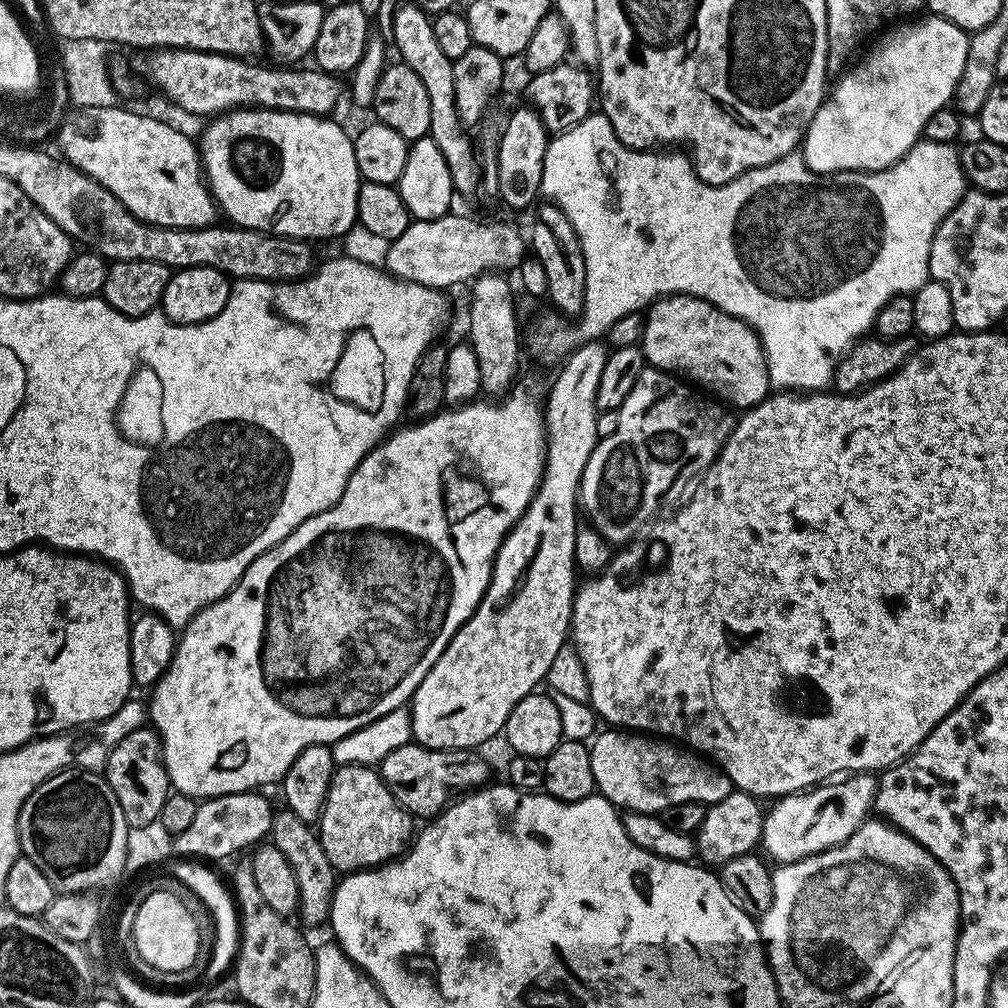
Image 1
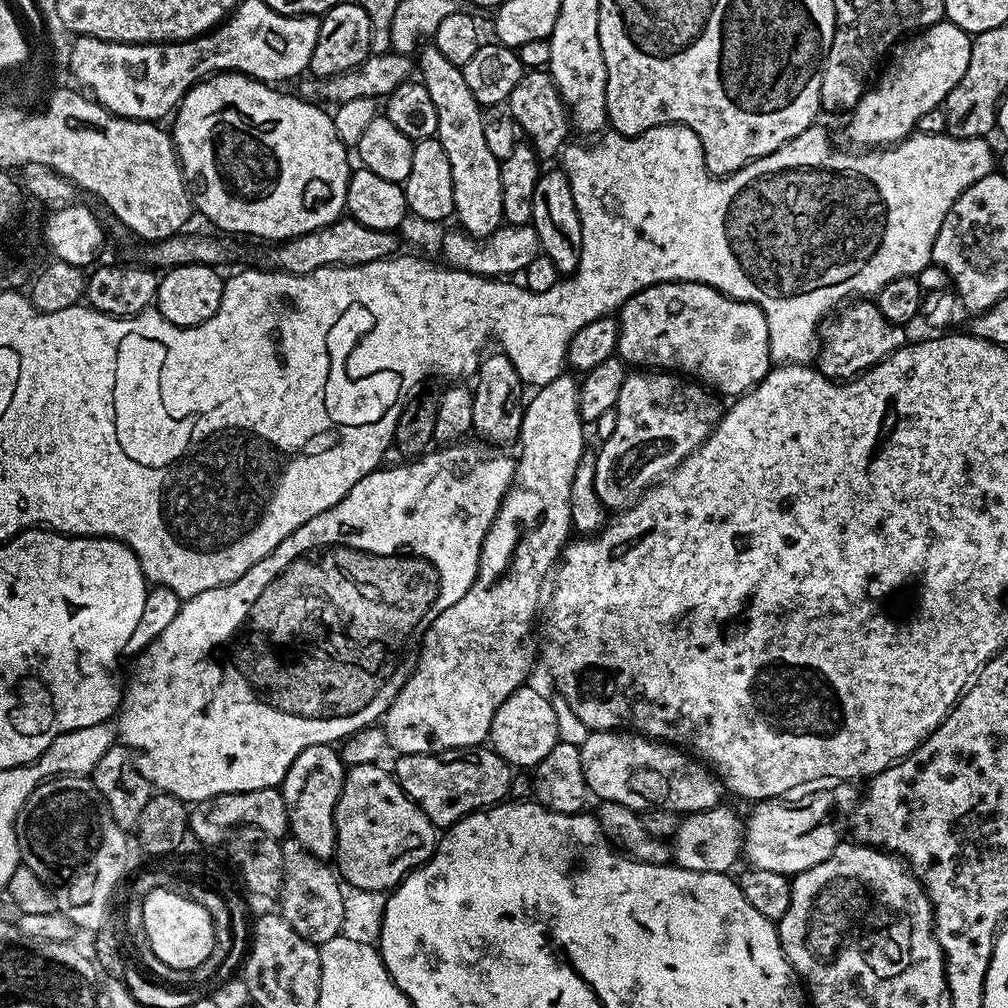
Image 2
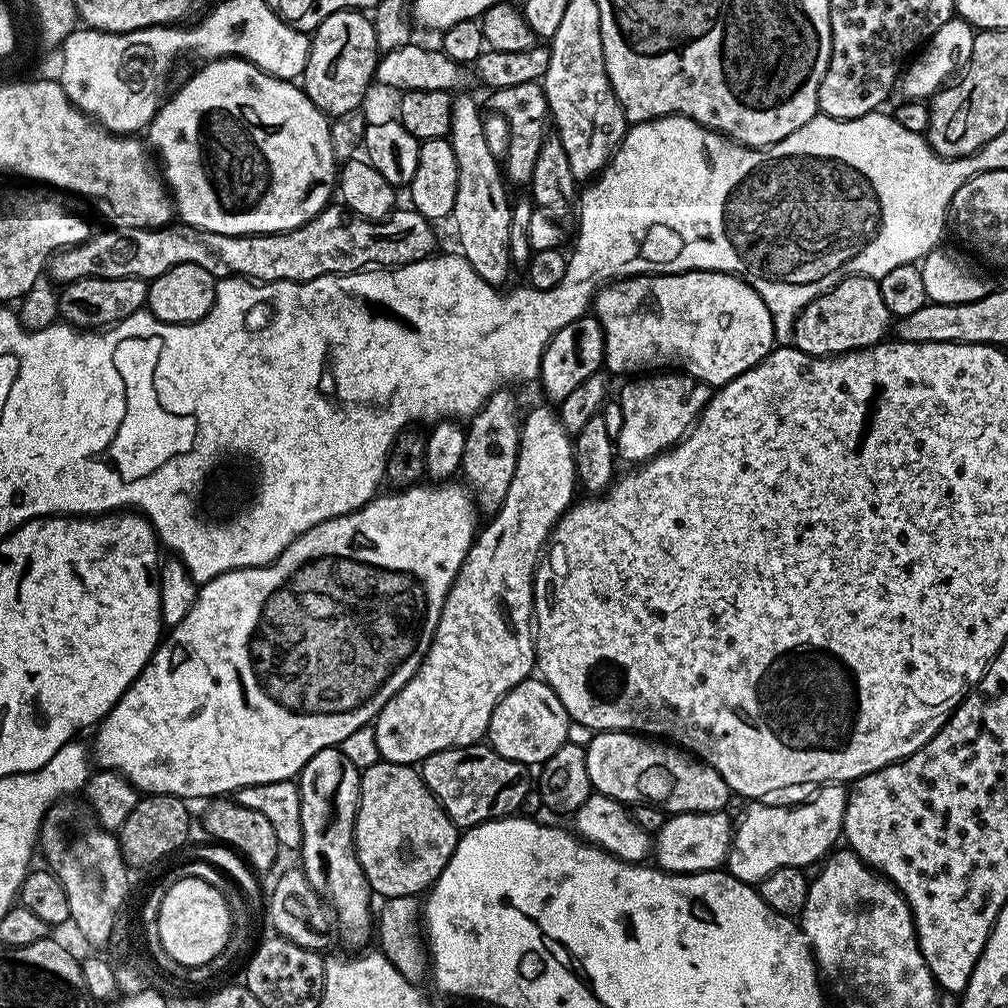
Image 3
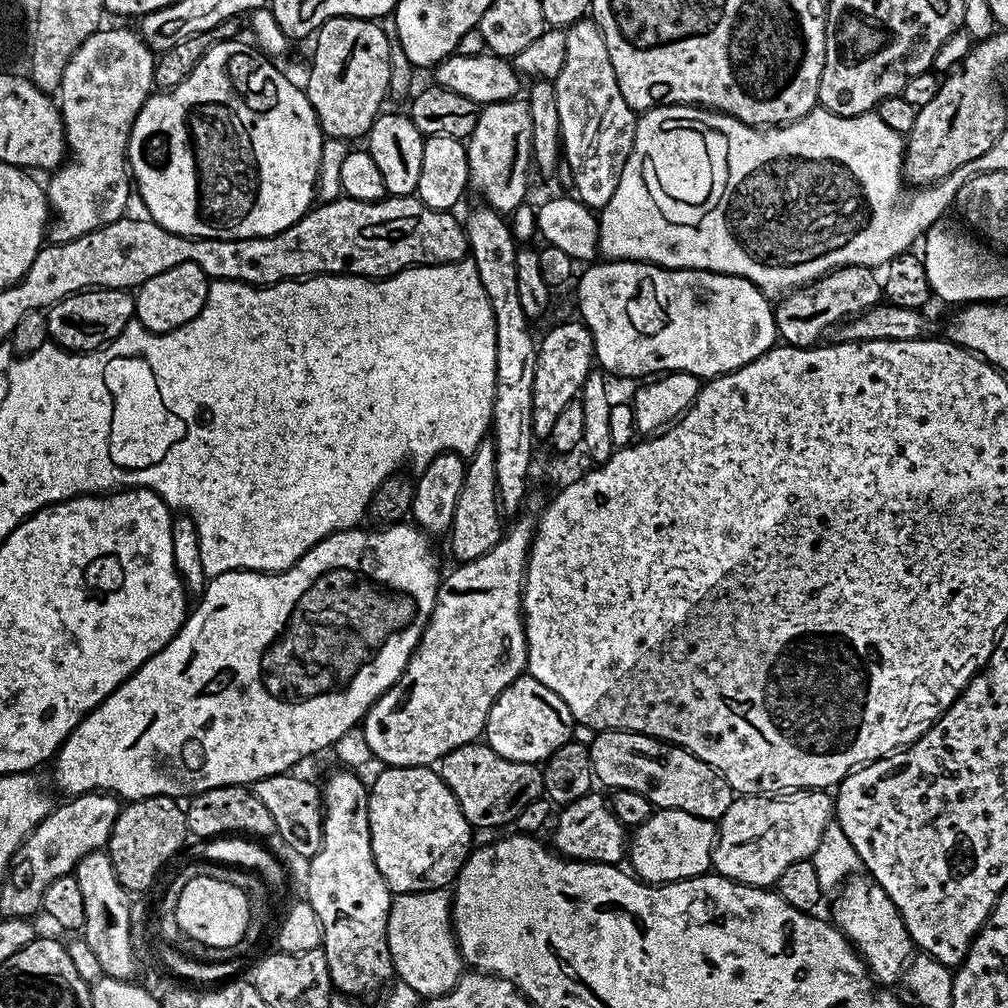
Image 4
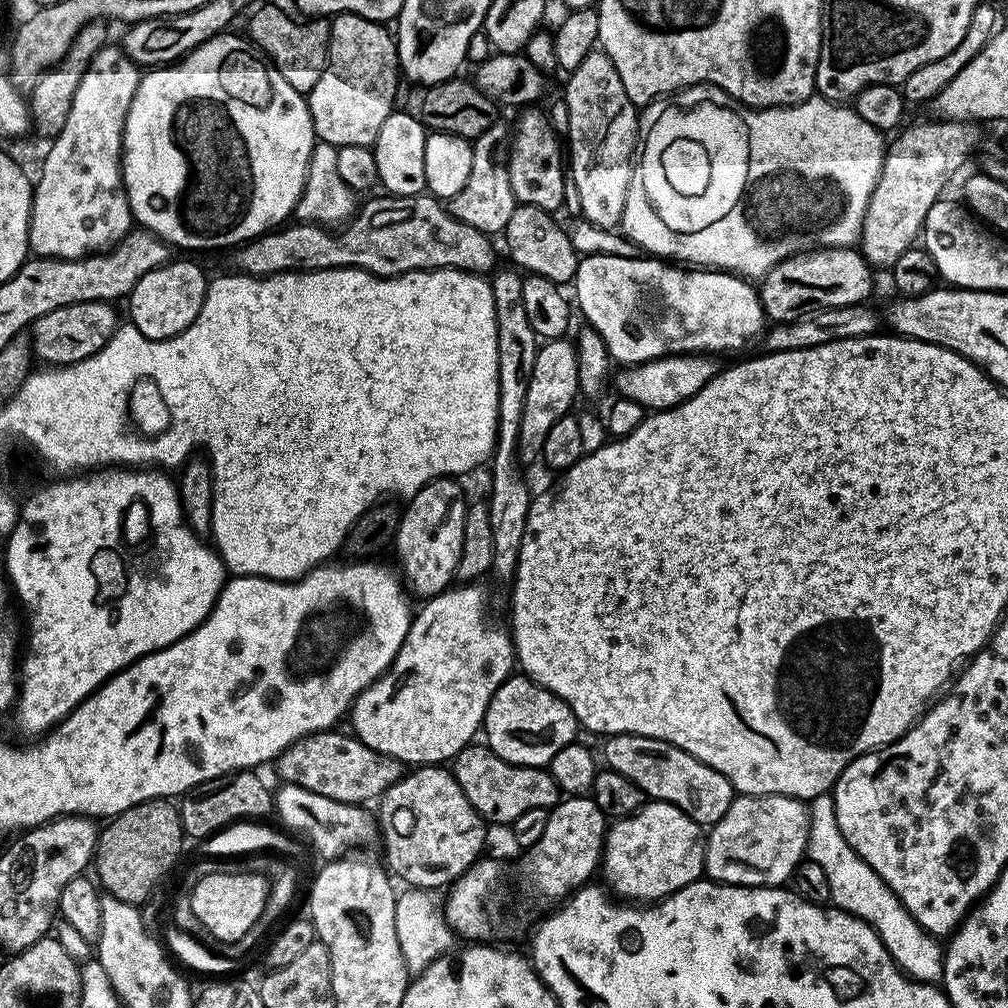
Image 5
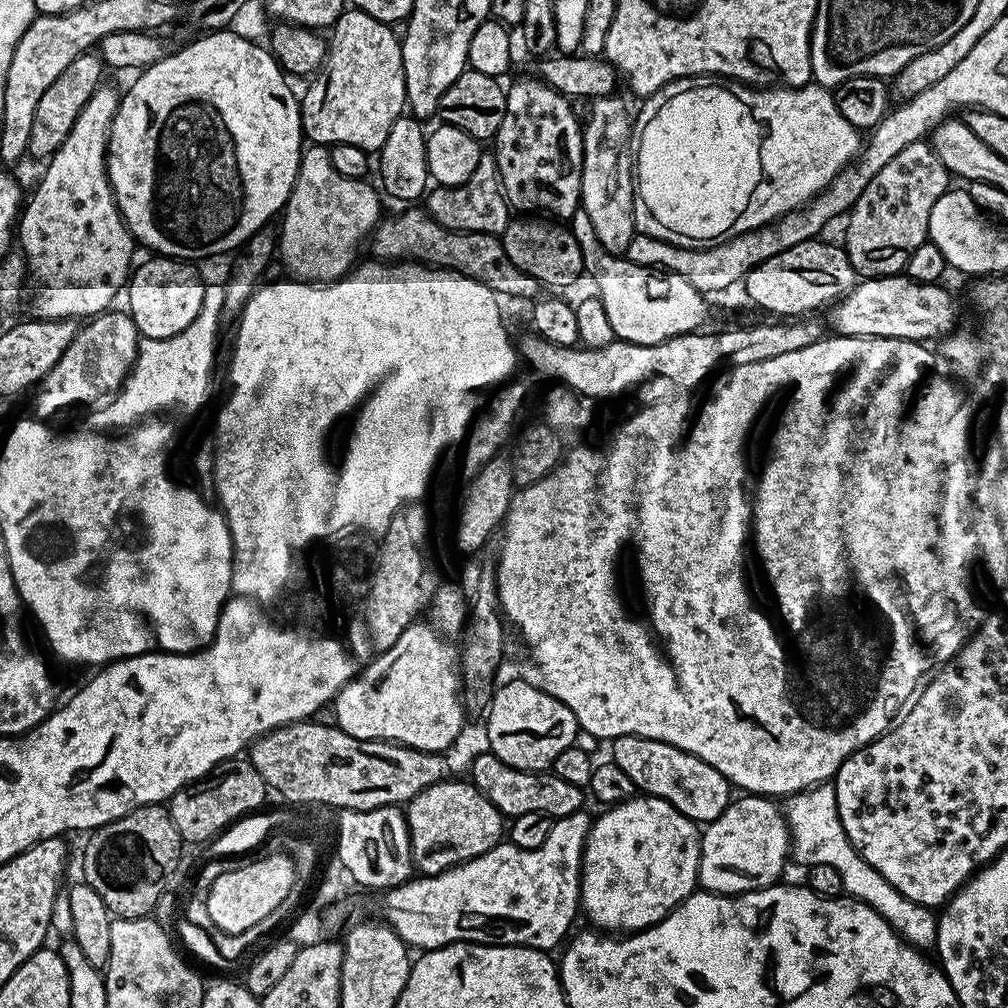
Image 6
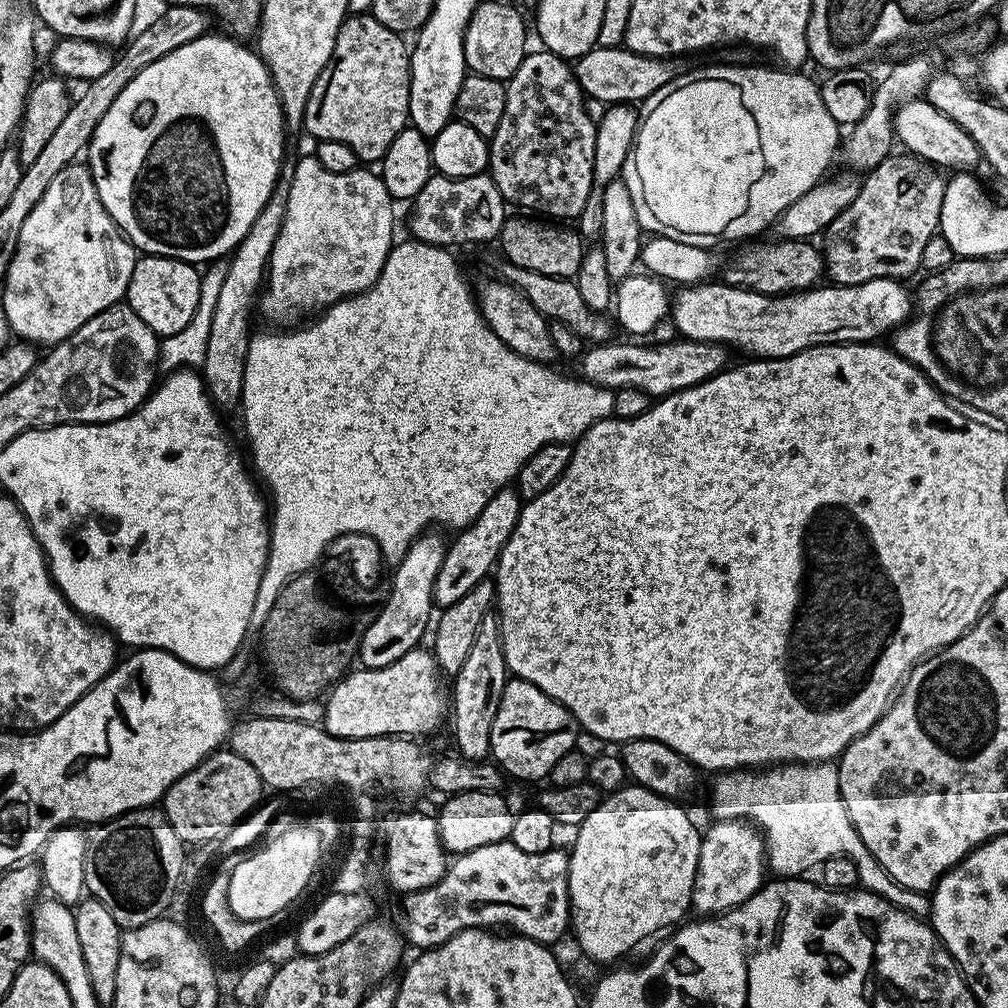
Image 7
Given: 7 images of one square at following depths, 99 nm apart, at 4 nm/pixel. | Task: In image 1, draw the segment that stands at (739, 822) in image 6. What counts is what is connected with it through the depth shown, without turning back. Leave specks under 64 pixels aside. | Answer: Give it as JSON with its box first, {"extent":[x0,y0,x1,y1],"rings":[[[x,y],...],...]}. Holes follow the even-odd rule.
{"extent":[763,772,877,864],"rings":[[[854,772],[847,778],[821,782],[803,792],[779,797],[773,803],[776,805],[767,809],[764,818],[763,851],[773,861],[789,864],[846,842],[846,838],[853,836],[869,819],[876,802],[877,783],[873,773]]]}

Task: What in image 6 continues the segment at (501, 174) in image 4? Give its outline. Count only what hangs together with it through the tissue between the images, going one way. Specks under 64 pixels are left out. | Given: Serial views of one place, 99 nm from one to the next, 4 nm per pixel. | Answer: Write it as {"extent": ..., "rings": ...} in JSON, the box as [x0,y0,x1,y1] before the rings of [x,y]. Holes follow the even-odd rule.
{"extent":[426,154,510,236],"rings":[[[492,154],[481,155],[474,174],[470,174],[466,183],[456,188],[433,187],[427,193],[427,200],[426,210],[439,224],[450,230],[485,232],[491,236],[500,236],[510,221],[510,205],[504,198],[504,189],[500,186],[500,171],[496,169],[496,158]]]}

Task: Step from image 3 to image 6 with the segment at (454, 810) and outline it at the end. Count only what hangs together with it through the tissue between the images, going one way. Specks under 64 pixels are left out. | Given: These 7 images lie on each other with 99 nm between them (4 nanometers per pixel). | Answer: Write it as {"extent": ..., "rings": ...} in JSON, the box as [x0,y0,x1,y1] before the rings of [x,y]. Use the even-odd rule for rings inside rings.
{"extent":[470,750,586,818],"rings":[[[481,750],[473,758],[470,782],[505,818],[515,818],[520,815],[530,814],[531,812],[537,812],[538,814],[551,818],[559,818],[574,814],[585,807],[584,796],[586,800],[586,792],[584,788],[574,786],[570,782],[566,782],[562,778],[552,775],[551,771],[548,770],[543,772],[523,772],[506,762],[502,762],[497,756],[487,750]]]}

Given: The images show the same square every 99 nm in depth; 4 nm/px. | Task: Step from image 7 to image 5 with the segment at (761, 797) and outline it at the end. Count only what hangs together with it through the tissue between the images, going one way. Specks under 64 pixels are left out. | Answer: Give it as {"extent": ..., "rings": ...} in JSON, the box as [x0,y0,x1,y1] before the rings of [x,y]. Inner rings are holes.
{"extent":[807,795,945,985],"rings":[[[831,795],[817,796],[810,804],[807,859],[822,866],[830,881],[831,903],[851,916],[865,920],[880,935],[882,946],[904,975],[923,984],[939,985],[944,978],[945,945],[932,936],[906,910],[906,906],[890,890],[890,886],[846,842],[838,826]]]}

